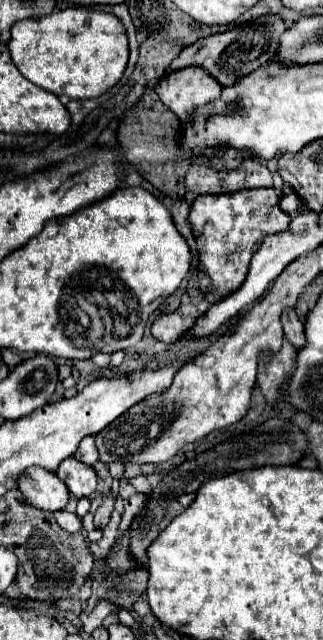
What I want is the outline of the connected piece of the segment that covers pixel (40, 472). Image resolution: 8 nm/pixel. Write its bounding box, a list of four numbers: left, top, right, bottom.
[17,466,70,512]

